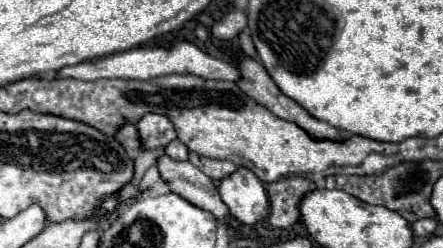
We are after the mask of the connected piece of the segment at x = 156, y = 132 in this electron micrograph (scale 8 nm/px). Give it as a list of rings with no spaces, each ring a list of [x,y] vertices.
[[[144,114],[136,126],[138,126],[138,134],[146,150],[166,146],[168,142],[176,138],[176,128],[172,120],[164,114]]]

